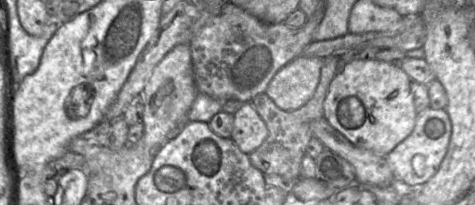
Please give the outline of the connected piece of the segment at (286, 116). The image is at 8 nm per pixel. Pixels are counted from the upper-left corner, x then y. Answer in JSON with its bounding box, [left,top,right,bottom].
[249,56,337,178]

